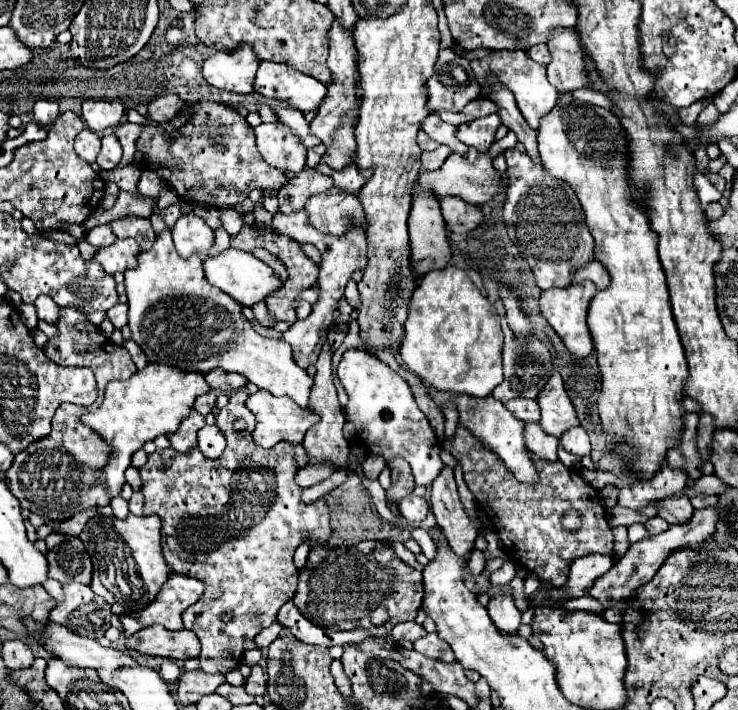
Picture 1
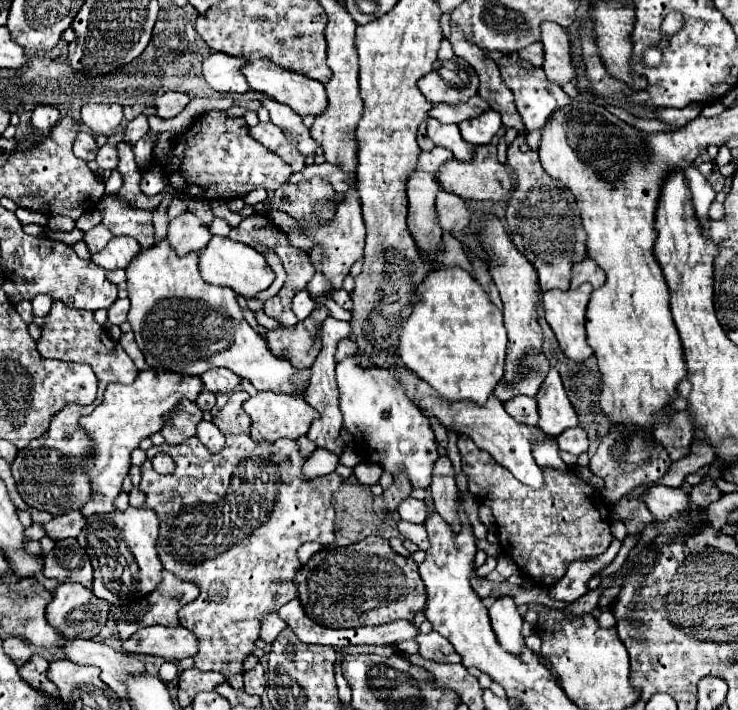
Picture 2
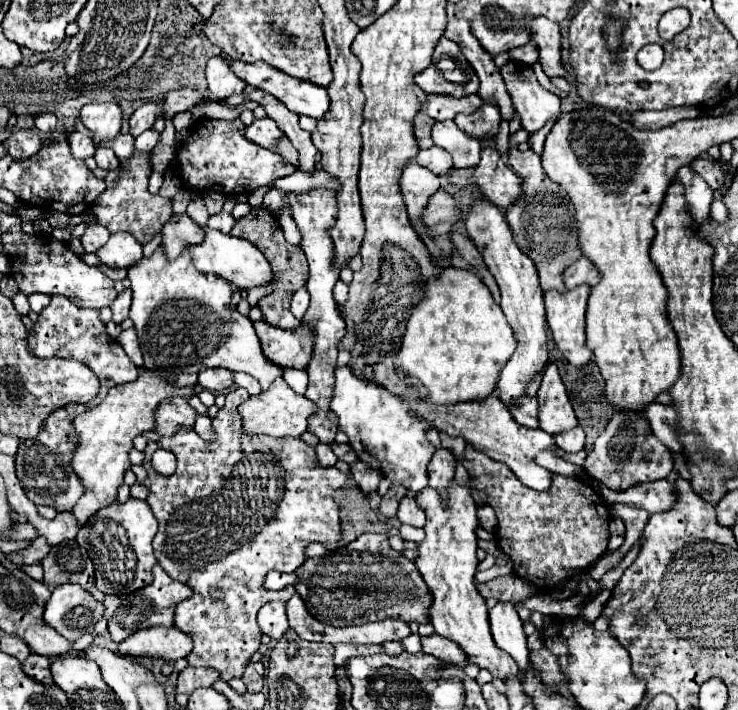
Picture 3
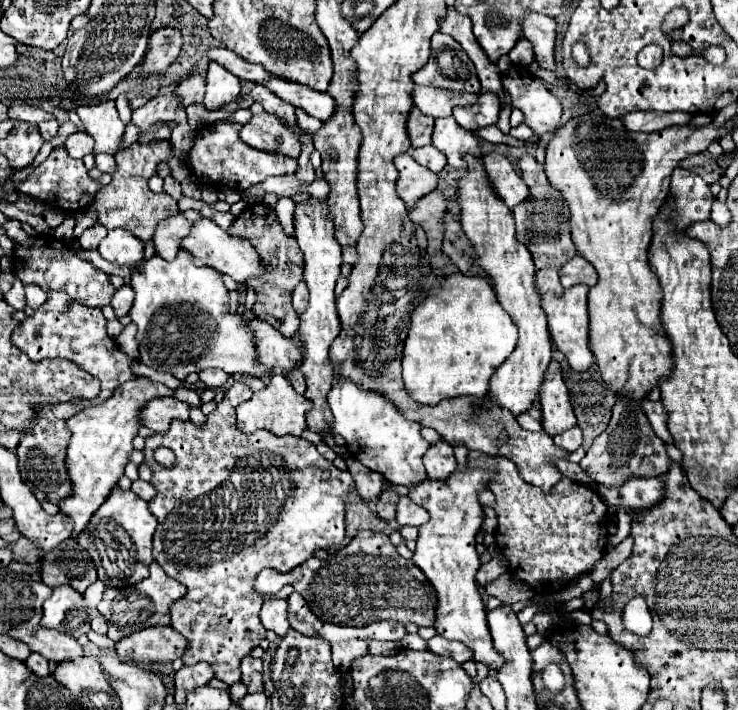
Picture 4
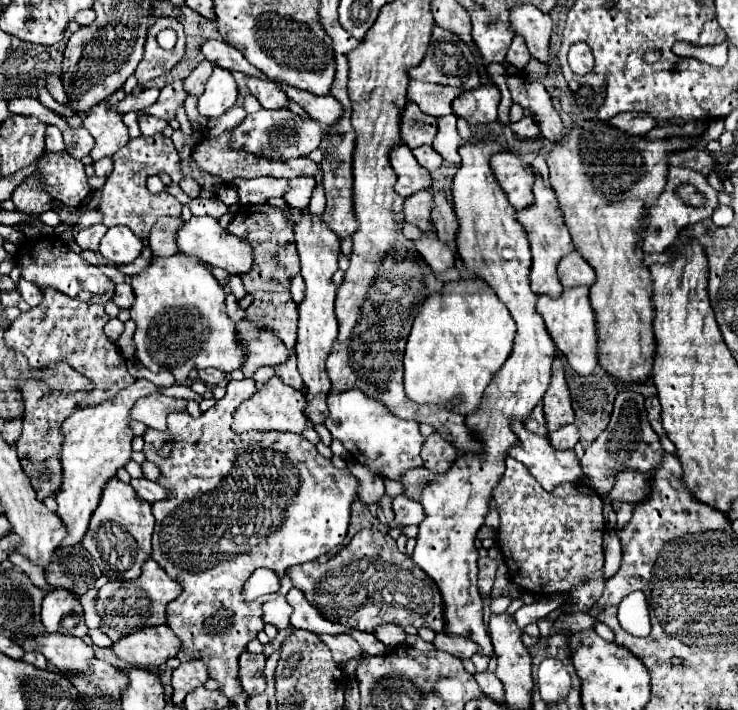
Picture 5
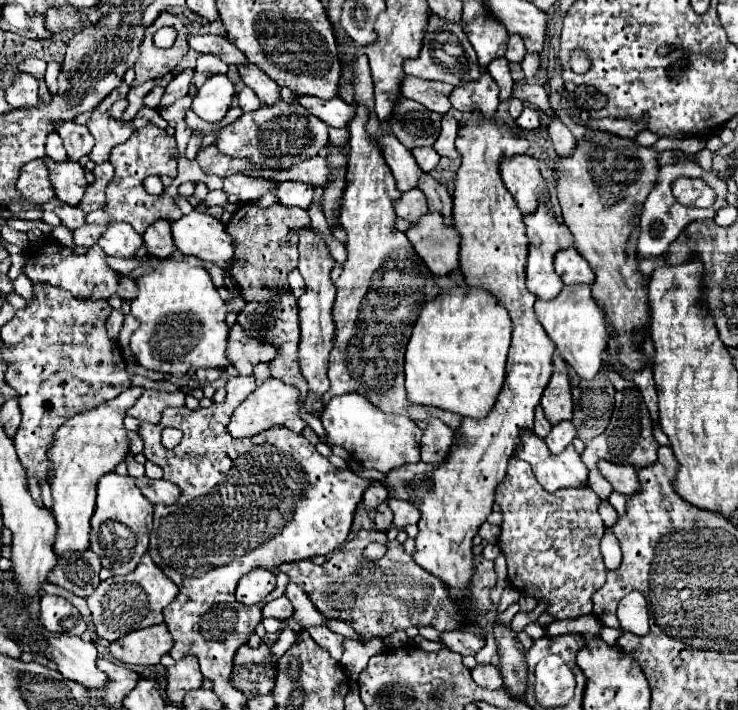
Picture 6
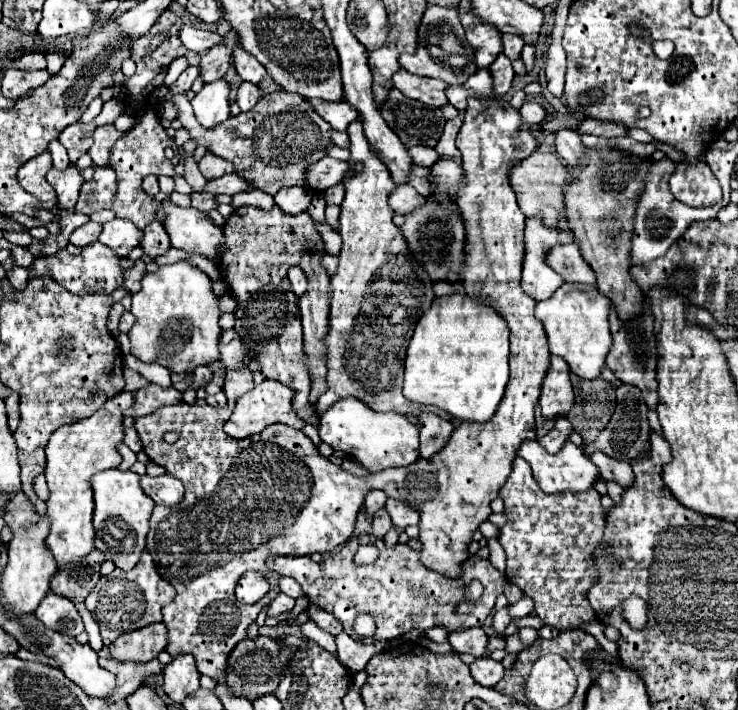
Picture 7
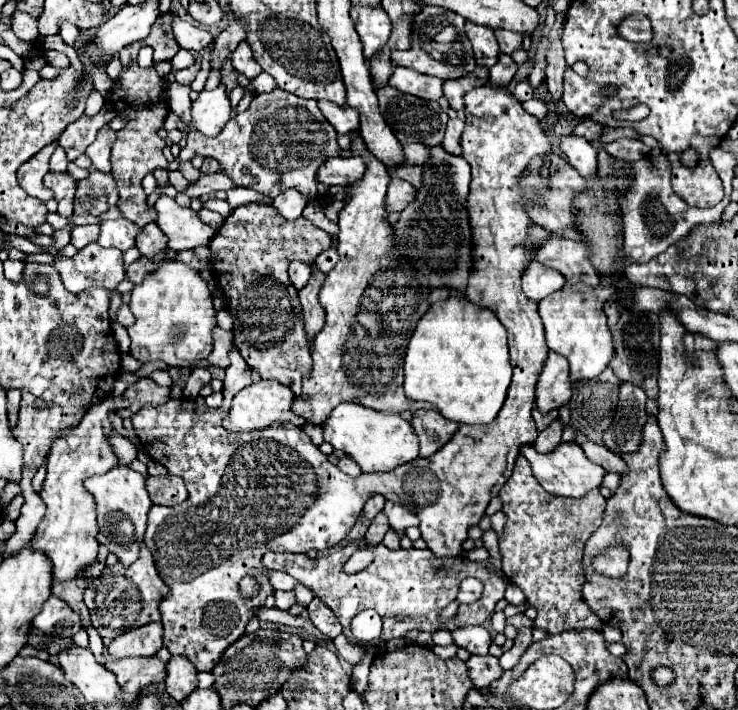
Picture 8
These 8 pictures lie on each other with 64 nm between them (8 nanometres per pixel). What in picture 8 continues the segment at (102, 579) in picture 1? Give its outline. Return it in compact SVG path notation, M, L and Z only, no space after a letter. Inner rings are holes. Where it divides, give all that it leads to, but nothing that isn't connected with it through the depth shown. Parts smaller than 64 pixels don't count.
M116 466L108 470L106 474L92 476L84 484L88 492L96 500L96 514L98 514L98 536L96 540L112 552L118 562L130 566L138 558L140 544L144 540L146 532L146 518L150 508L154 506L146 488L144 488L144 476L134 472L128 466Z

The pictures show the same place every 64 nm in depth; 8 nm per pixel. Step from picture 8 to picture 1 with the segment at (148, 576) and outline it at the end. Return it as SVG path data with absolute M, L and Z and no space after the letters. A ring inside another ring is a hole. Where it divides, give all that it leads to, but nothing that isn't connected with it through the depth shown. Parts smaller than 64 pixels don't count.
M172 574L156 600L144 608L144 612L136 612L136 616L120 616L124 636L132 636L152 624L162 624L168 630L182 630L182 612L196 604L202 594L204 584L200 580L184 574Z

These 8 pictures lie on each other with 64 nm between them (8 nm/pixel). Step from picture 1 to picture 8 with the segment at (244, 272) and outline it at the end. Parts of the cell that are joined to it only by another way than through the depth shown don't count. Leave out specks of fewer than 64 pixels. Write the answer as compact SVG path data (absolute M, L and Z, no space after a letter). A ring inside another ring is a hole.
M162 196L154 204L158 212L156 224L170 238L168 248L182 252L194 250L198 246L210 246L210 240L216 236L216 230L204 224L192 208L182 208L170 196Z

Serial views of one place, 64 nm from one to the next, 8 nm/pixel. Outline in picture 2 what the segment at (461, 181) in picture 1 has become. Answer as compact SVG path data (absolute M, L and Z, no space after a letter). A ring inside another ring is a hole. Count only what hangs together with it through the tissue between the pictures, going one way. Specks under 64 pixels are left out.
M502 126L494 136L490 144L486 146L476 146L474 148L474 156L470 162L460 162L456 158L448 160L438 172L436 172L436 182L440 184L442 190L452 192L456 196L462 196L466 200L492 200L492 202L500 202L504 198L508 198L512 194L512 178L506 172L506 166L498 162L496 158L496 143L506 132L506 128Z

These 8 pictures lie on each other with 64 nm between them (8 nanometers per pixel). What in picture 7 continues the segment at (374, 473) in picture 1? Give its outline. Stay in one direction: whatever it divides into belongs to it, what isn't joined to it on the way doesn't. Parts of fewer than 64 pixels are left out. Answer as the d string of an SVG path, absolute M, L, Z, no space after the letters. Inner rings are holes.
M370 490L370 492L366 494L364 512L366 512L368 516L374 516L374 512L376 512L378 508L382 508L382 506L384 506L386 498L388 498L388 496L386 496L382 490Z

